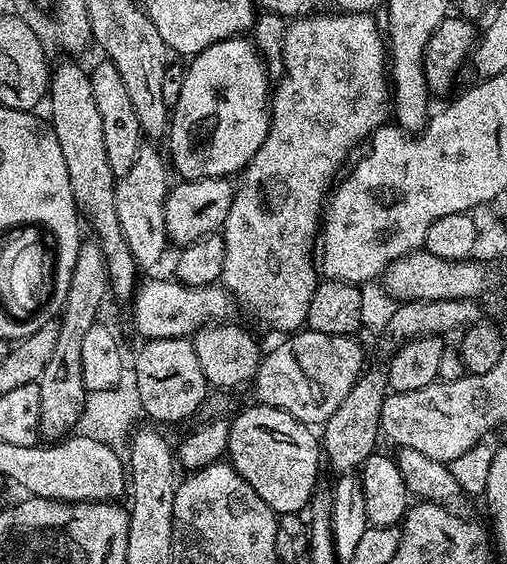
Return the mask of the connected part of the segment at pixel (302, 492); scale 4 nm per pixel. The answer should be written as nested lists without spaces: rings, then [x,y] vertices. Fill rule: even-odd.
[[[253,405],[240,411],[235,418],[229,419],[230,431],[226,445],[228,461],[238,475],[254,489],[256,496],[260,496],[260,500],[264,500],[264,504],[268,504],[268,508],[274,510],[275,515],[302,514],[310,505],[311,495],[316,492],[317,486],[314,485],[318,482],[318,468],[324,464],[319,435],[280,408]]]

